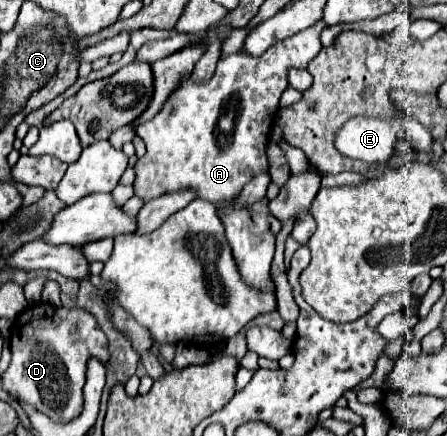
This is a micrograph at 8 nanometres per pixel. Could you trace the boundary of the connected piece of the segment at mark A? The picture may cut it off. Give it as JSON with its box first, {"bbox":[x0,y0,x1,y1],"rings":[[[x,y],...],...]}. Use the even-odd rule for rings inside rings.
{"bbox":[133,24,323,204],"rings":[[[317,24],[307,32],[295,34],[271,46],[267,52],[263,52],[263,56],[249,56],[245,52],[229,54],[217,62],[217,70],[209,80],[193,80],[191,74],[181,78],[179,86],[165,100],[165,106],[161,108],[161,112],[153,120],[137,128],[137,136],[145,142],[147,152],[134,166],[137,172],[137,178],[133,184],[135,194],[147,202],[149,198],[157,198],[157,194],[177,192],[181,188],[193,188],[199,194],[199,198],[209,200],[213,204],[221,204],[221,202],[233,200],[255,174],[259,174],[261,170],[267,170],[269,164],[267,164],[265,150],[269,144],[269,130],[276,122],[281,94],[287,88],[287,72],[291,68],[307,68],[309,60],[313,60],[319,54],[321,26],[323,24]],[[221,116],[231,116],[233,120],[231,132],[225,134],[227,136],[225,146],[219,146]]]}

